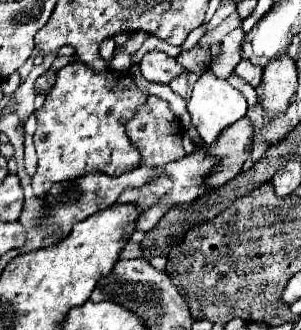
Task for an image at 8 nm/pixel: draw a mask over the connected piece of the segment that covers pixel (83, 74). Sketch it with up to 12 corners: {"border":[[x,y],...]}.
{"border":[[64,66],[34,112],[34,194],[138,168],[130,72]]}

